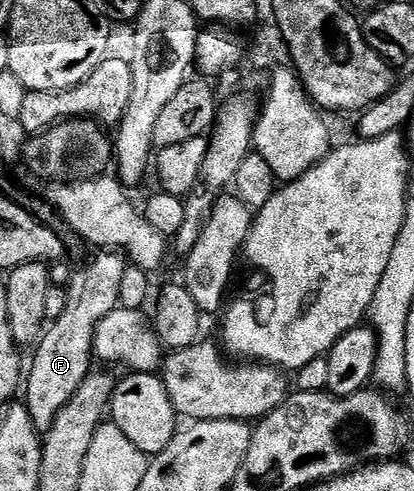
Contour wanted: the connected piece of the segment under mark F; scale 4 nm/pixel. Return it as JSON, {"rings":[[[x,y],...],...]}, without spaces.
{"rings":[[[98,252],[95,254],[98,255],[75,276],[74,283],[69,284],[63,314],[56,319],[51,330],[49,327],[43,333],[33,351],[33,353],[35,352],[34,363],[31,366],[29,363],[28,373],[24,378],[24,394],[26,390],[24,405],[32,416],[35,426],[39,428],[49,428],[54,422],[55,416],[72,400],[72,396],[80,388],[82,381],[90,377],[92,373],[90,358],[92,360],[95,357],[94,334],[97,331],[98,322],[120,306],[120,284],[128,265],[127,259],[118,252]]]}

